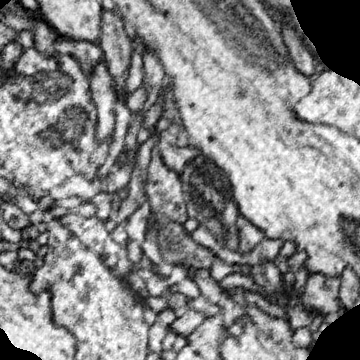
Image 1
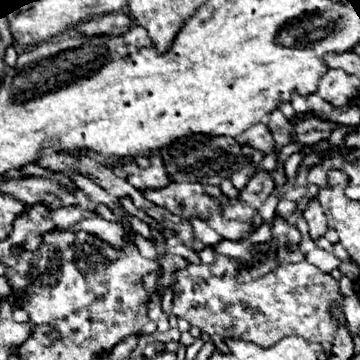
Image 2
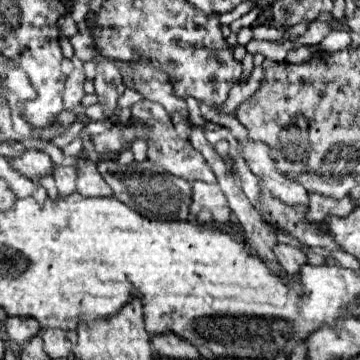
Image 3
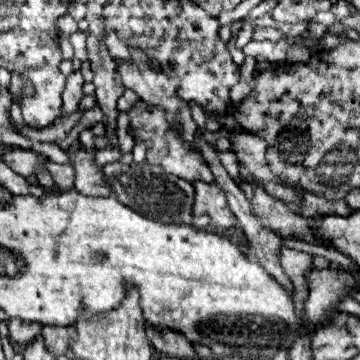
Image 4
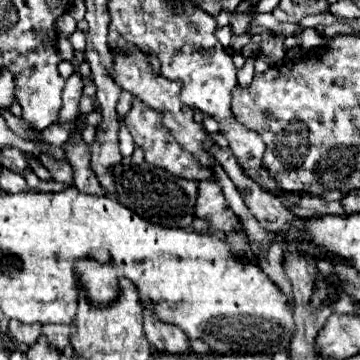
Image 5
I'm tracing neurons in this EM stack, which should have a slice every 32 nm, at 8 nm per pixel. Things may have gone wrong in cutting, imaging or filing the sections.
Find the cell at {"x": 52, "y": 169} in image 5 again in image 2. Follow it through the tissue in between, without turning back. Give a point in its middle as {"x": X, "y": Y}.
{"x": 282, "y": 132}

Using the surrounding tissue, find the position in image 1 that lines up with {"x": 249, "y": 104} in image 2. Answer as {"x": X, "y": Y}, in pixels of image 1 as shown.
{"x": 276, "y": 217}

